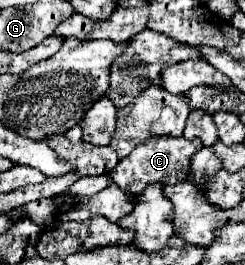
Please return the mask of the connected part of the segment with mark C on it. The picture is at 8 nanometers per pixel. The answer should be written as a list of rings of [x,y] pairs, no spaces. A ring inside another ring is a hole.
[[[152,136],[150,140],[138,144],[130,156],[122,158],[118,162],[118,166],[114,168],[114,172],[110,172],[112,180],[130,194],[138,194],[142,192],[142,188],[146,188],[146,184],[152,182],[162,182],[162,184],[176,184],[186,180],[186,174],[190,170],[192,164],[192,156],[194,152],[202,148],[202,140],[188,140],[184,136]]]

